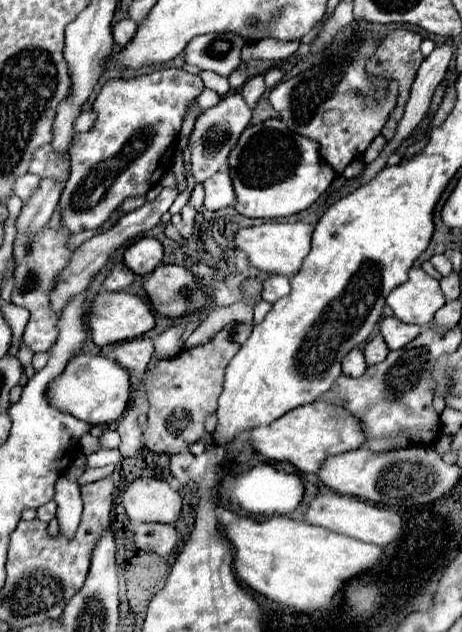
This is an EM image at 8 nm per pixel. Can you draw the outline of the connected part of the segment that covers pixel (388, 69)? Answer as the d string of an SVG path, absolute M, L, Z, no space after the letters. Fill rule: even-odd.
M398 27L398 29L394 29L394 31L390 31L390 33L382 39L382 43L380 43L378 49L376 49L376 53L374 53L374 55L368 59L368 63L366 63L368 75L380 75L380 77L384 77L384 79L396 79L396 81L400 83L398 105L396 105L396 109L392 111L388 123L386 123L384 129L382 129L382 135L384 135L386 139L392 139L392 137L394 137L394 131L396 131L396 127L398 127L398 121L402 119L406 101L408 101L408 97L410 97L410 85L414 83L416 71L418 71L420 63L424 61L422 53L420 53L420 43L422 43L422 37L420 37L418 33L414 33L414 31L410 31L410 29L404 29L404 27Z

